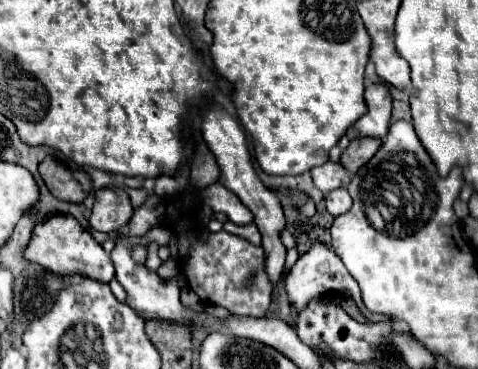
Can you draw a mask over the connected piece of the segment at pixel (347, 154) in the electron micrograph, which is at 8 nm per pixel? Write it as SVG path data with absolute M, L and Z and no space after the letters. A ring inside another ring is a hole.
M359 137L359 139L353 139L349 143L349 147L341 155L341 165L347 171L357 173L379 149L381 149L381 139L377 139L377 137Z

